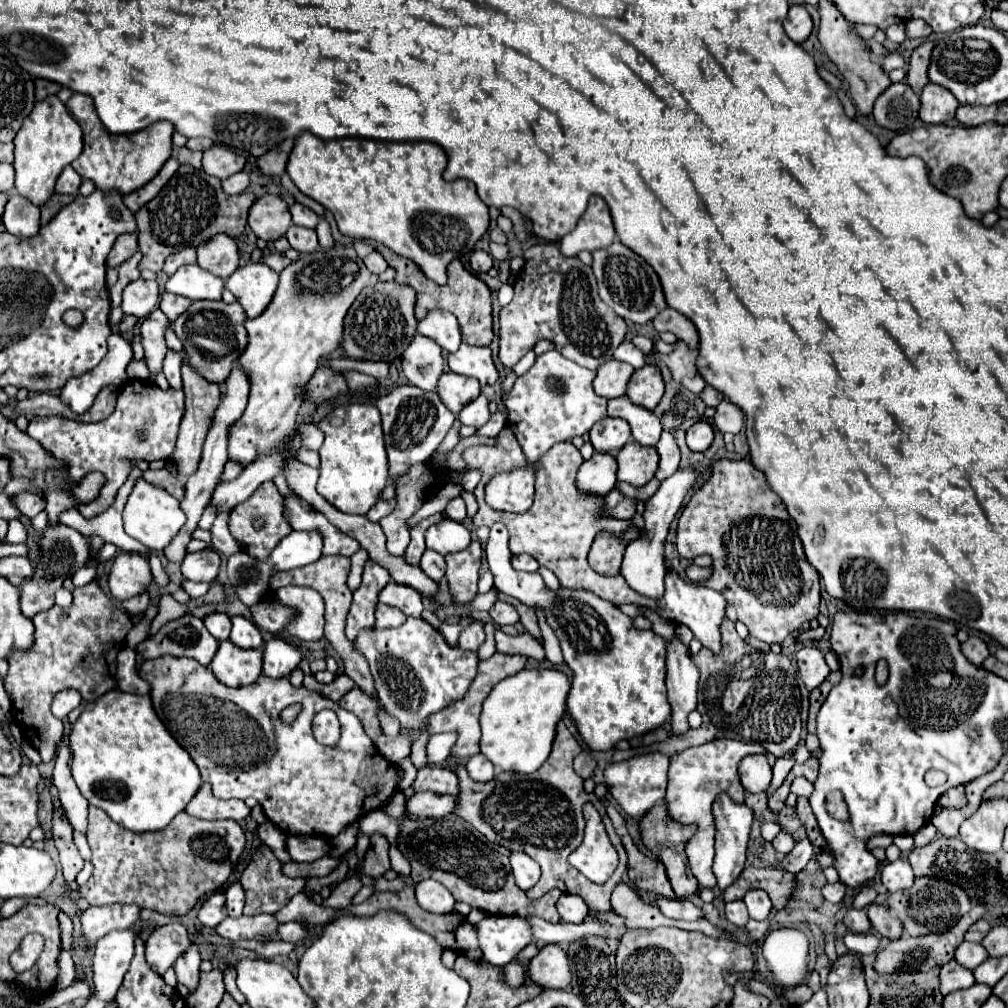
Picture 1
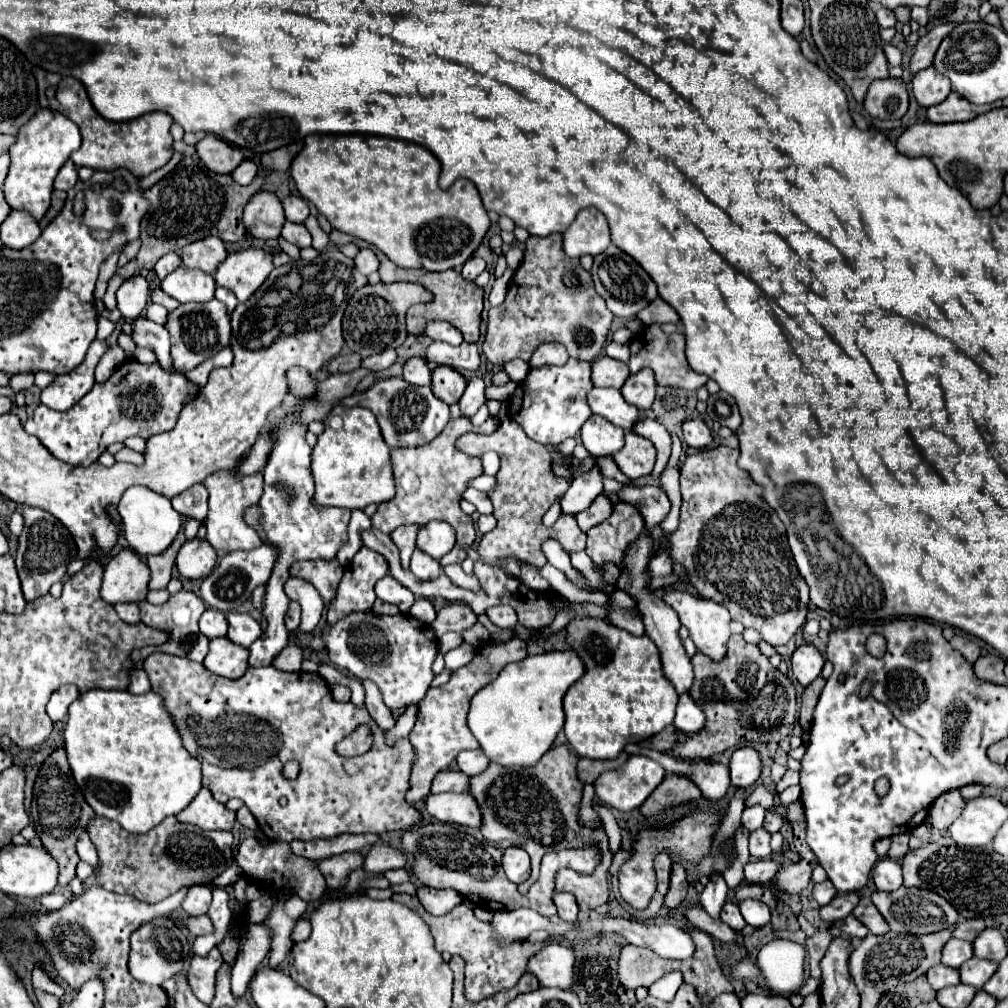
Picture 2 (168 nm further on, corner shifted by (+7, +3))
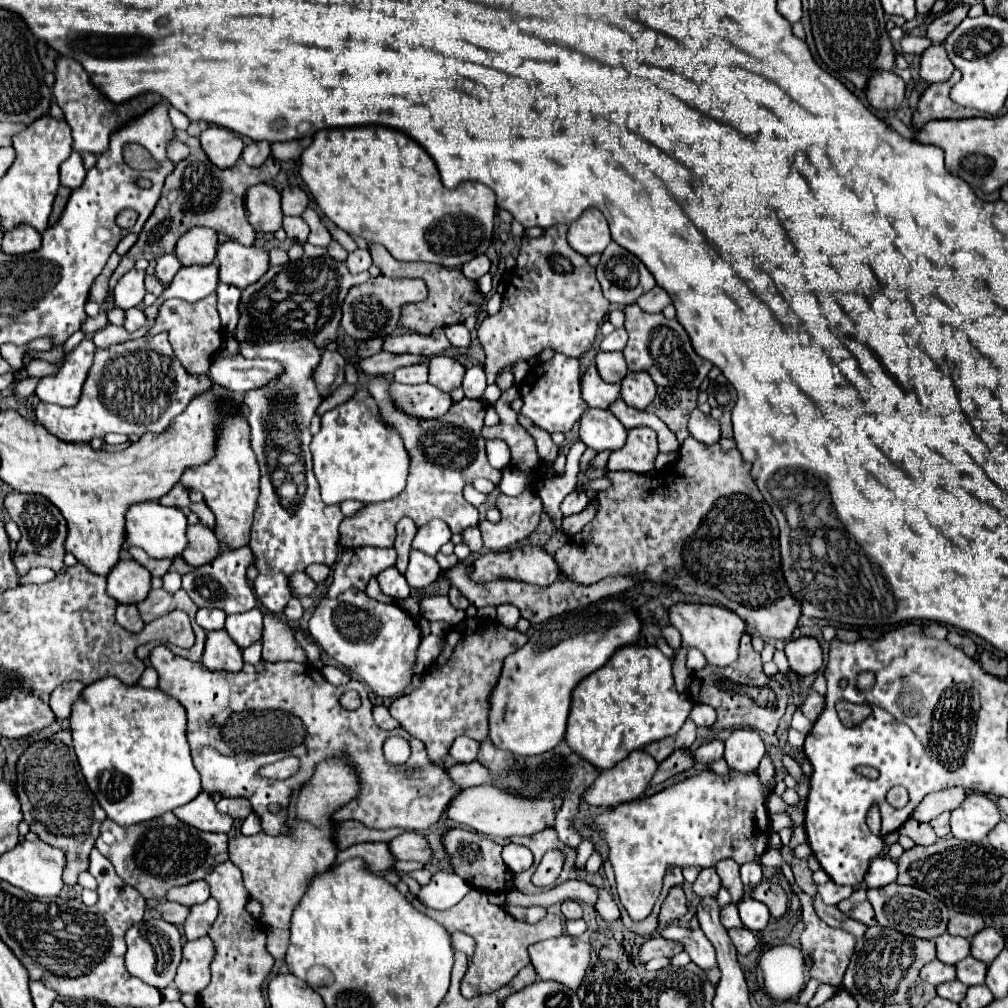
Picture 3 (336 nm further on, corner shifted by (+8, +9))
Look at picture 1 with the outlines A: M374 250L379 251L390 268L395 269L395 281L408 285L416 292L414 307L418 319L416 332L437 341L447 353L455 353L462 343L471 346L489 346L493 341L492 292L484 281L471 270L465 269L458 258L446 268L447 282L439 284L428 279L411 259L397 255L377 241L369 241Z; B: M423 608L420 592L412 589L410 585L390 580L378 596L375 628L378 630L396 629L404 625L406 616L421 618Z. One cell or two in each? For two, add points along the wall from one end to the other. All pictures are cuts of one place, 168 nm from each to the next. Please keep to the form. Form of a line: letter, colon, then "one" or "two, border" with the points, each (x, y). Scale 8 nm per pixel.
A: two, border (418, 320), (433, 308), (445, 308), (456, 319), (462, 342)
B: two, border (378, 602), (398, 607), (406, 615)

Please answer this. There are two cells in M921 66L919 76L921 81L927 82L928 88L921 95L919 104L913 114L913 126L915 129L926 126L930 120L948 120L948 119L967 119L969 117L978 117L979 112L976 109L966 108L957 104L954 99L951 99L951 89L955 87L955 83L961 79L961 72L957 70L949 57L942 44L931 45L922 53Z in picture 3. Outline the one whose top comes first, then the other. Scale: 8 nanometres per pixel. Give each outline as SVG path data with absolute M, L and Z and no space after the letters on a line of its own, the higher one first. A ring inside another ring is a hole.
M942 44L931 45L922 53L919 76L921 81L930 84L941 84L951 78L956 69Z
M957 69L947 82L930 84L921 95L919 104L913 114L913 126L915 129L926 126L930 120L967 119L978 117L976 109L966 108L951 99L951 89L961 79L961 72Z

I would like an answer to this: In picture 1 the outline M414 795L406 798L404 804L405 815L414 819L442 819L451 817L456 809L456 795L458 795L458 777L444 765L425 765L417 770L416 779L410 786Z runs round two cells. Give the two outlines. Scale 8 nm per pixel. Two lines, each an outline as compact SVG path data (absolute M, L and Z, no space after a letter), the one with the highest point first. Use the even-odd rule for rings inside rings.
M425 765L417 770L416 779L410 786L414 792L438 793L439 795L458 795L458 777L444 765Z
M431 791L414 792L406 798L405 815L414 819L442 819L451 817L456 809L456 797L439 795Z

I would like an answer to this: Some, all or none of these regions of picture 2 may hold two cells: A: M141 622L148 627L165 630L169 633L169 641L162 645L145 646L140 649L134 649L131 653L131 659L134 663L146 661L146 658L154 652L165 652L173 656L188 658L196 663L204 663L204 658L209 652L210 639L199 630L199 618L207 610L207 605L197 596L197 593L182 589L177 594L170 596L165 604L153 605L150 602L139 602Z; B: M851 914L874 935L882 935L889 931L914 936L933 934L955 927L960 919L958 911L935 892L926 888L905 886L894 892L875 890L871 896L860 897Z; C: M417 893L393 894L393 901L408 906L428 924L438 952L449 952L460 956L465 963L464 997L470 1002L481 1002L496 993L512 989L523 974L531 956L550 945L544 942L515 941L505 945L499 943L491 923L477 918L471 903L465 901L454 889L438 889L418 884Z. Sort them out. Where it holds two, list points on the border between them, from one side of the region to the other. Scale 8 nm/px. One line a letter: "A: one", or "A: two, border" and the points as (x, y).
A: one
B: two, border (870, 896), (871, 902), (890, 930)
C: two, border (416, 893), (417, 900), (433, 915), (442, 915), (450, 911), (458, 903), (465, 901)

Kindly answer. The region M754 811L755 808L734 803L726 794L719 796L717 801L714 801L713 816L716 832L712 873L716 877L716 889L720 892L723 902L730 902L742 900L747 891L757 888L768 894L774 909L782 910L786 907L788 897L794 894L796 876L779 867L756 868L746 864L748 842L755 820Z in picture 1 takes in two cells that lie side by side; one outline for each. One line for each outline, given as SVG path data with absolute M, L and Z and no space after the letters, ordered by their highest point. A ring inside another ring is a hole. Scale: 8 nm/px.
M723 794L714 801L713 816L715 818L714 863L712 873L716 877L717 891L722 891L735 882L746 867L746 852L752 825L754 825L755 808L745 804L734 803L728 795Z
M746 865L736 881L720 891L720 896L723 902L742 900L747 891L756 888L768 894L774 909L782 910L788 897L794 894L796 876L779 867L756 868Z

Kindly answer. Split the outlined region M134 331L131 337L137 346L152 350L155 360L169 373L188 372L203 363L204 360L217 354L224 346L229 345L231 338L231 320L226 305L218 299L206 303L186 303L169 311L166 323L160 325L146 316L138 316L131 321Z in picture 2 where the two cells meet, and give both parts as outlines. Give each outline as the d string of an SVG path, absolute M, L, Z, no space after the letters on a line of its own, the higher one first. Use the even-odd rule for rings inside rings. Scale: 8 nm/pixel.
M218 299L206 303L186 303L169 311L166 323L163 325L168 330L172 360L172 367L179 373L188 372L203 363L204 360L217 354L224 346L229 345L231 338L231 320L226 310L226 305Z
M138 316L131 321L131 324L134 329L131 334L134 343L151 349L159 366L169 370L169 373L175 372L175 367L172 367L171 342L166 327L148 320L146 316Z

